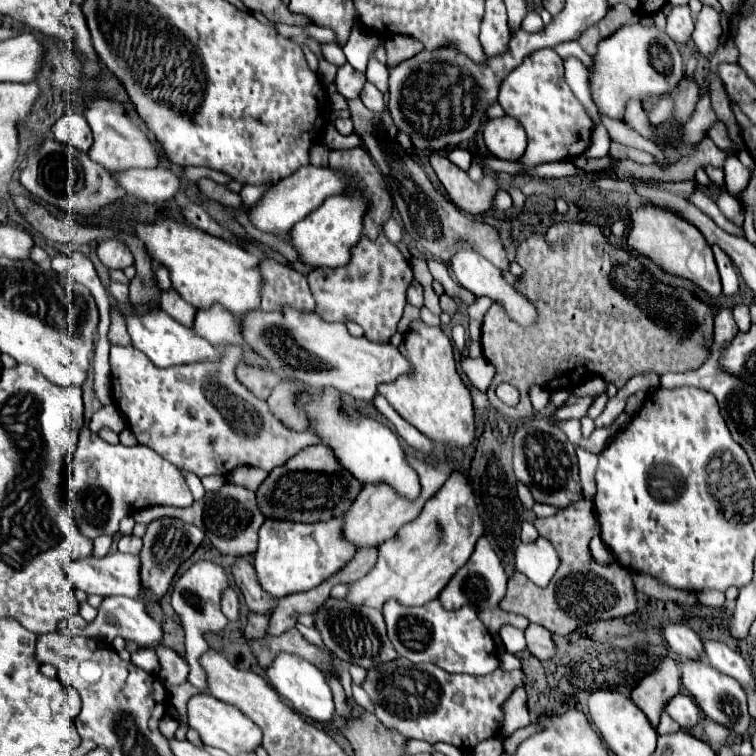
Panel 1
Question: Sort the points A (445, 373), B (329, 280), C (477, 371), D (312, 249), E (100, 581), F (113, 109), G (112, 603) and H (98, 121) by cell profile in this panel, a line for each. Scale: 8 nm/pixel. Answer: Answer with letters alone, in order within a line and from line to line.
A
B
C
D
E
F H
G

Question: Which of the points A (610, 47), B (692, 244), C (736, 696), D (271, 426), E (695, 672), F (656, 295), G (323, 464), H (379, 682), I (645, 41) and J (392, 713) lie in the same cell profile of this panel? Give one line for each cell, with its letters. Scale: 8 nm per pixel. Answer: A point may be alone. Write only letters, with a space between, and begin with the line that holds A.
A I
B
C E
D
F
G
H J

